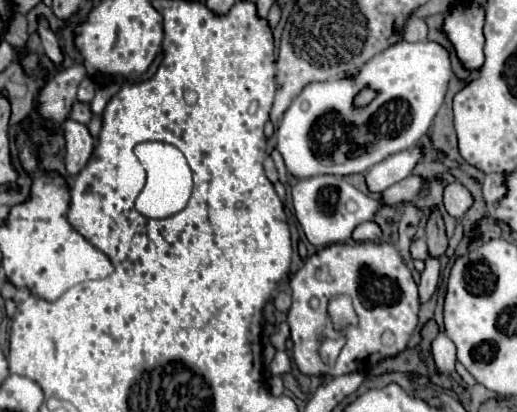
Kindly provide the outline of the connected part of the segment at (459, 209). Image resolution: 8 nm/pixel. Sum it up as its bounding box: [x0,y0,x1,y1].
[443,182,473,220]

